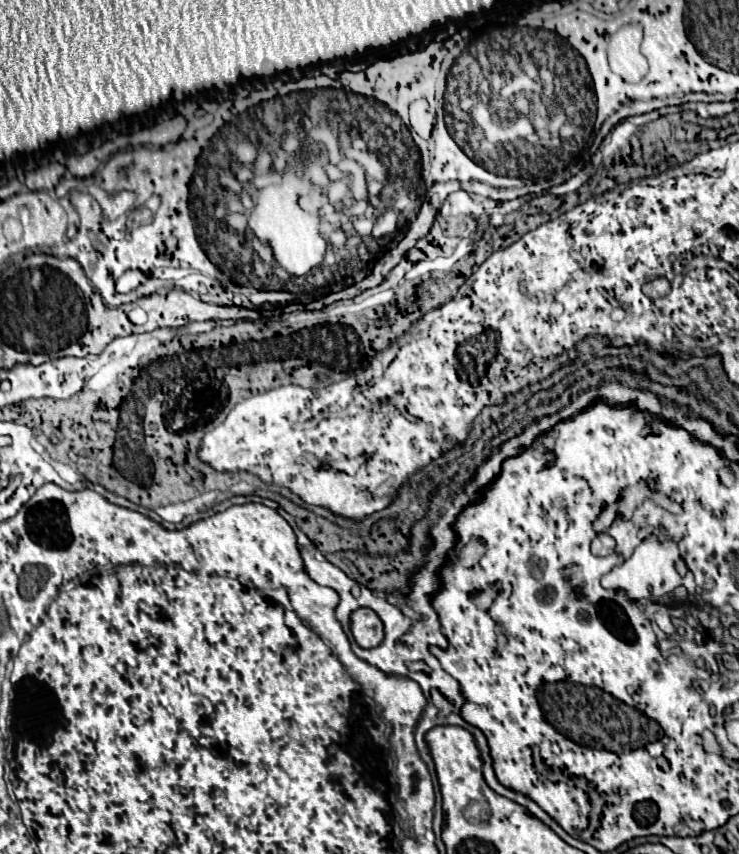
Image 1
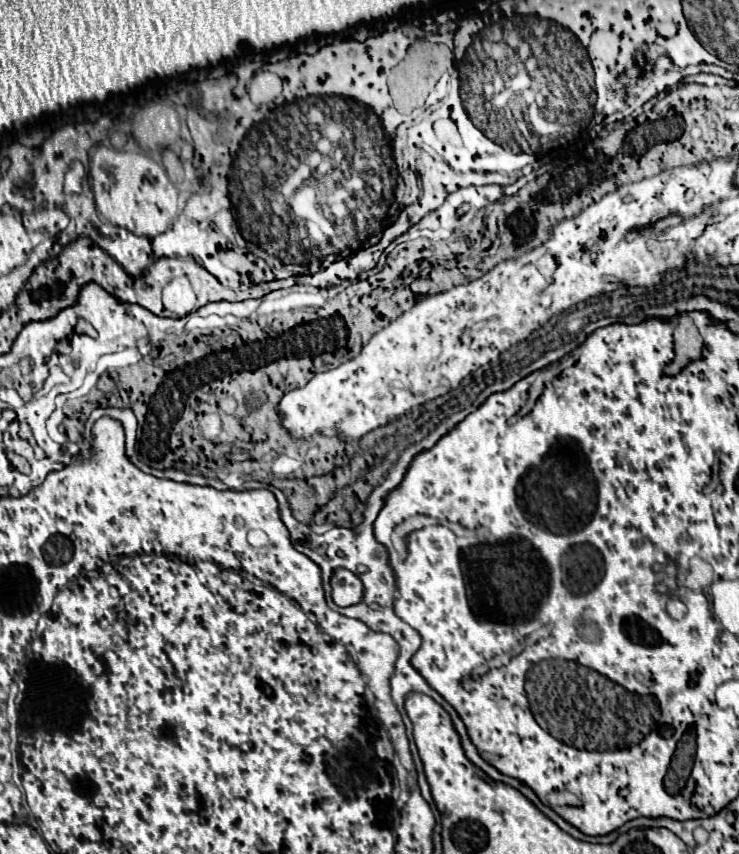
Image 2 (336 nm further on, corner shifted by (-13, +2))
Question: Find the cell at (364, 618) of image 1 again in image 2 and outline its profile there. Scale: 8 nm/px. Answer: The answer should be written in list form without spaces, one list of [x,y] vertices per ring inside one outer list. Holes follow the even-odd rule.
[[[336,569],[330,579],[330,585],[332,585],[332,601],[336,605],[348,607],[362,601],[364,587],[362,587],[362,581],[354,573],[346,569]]]

